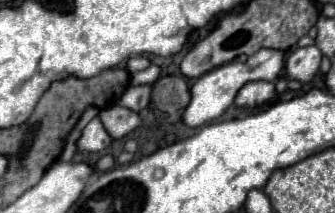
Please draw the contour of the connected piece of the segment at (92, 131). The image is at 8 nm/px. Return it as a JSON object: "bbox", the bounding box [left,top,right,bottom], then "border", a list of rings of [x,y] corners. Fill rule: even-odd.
{"bbox":[76,117,112,153],"border":[[[94,117],[84,129],[80,139],[76,141],[78,153],[96,153],[106,149],[112,143],[112,137],[106,133],[106,129],[100,123],[100,117]]]}

